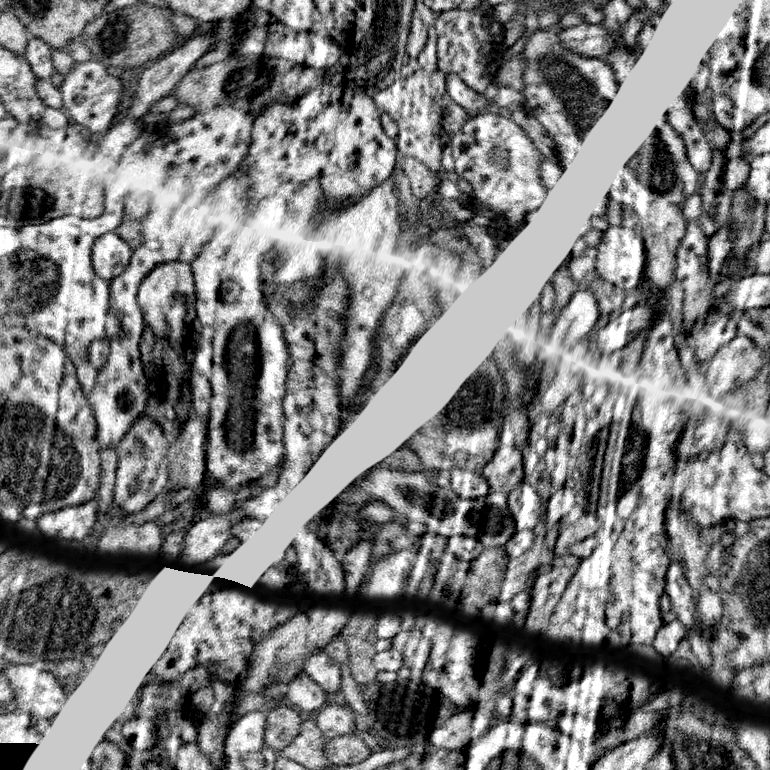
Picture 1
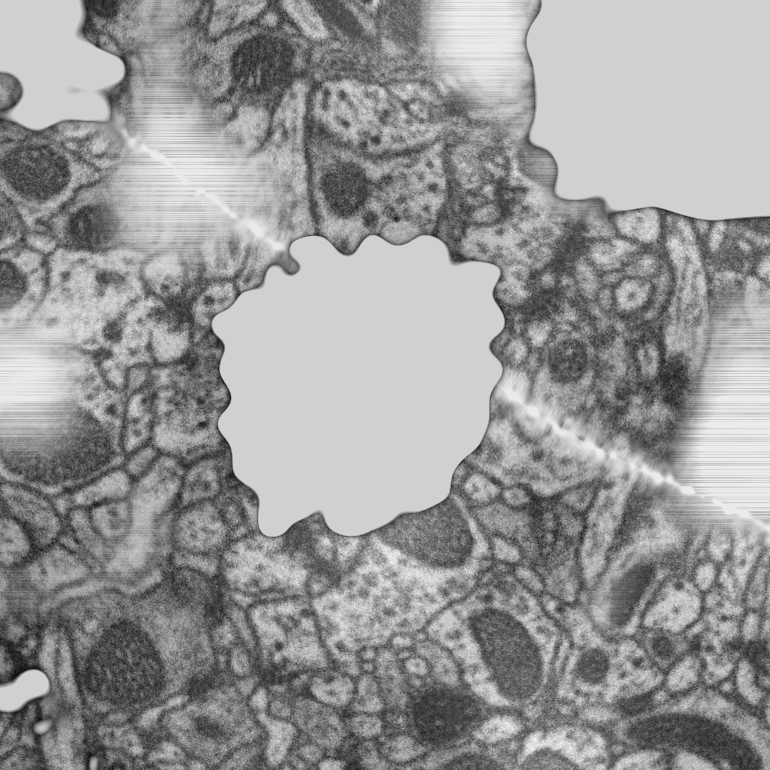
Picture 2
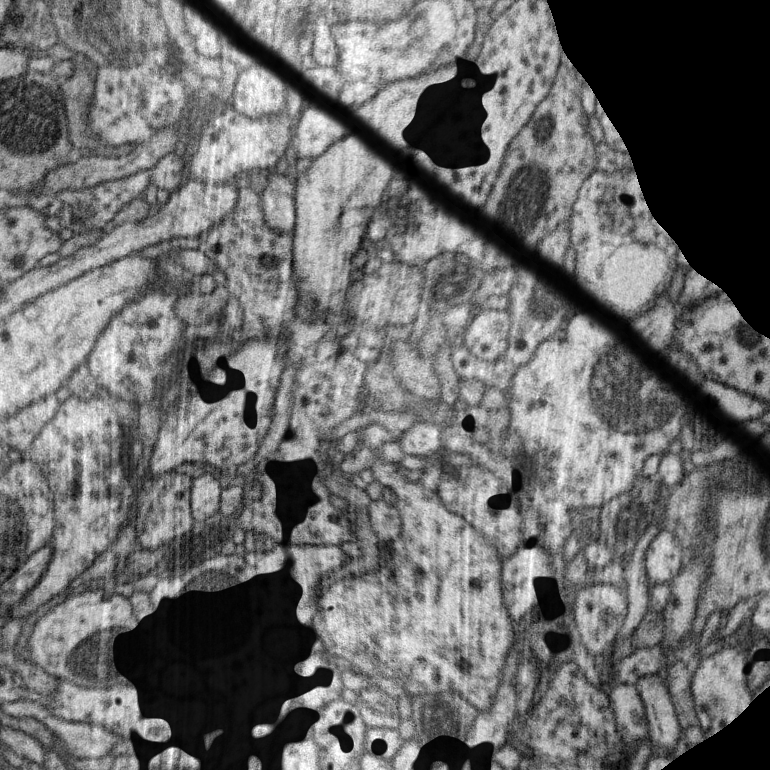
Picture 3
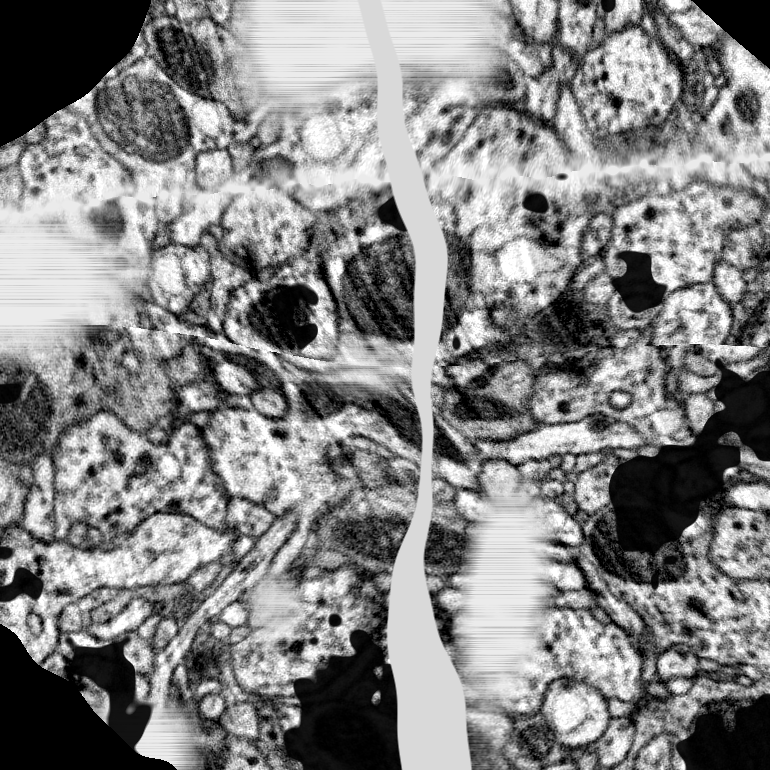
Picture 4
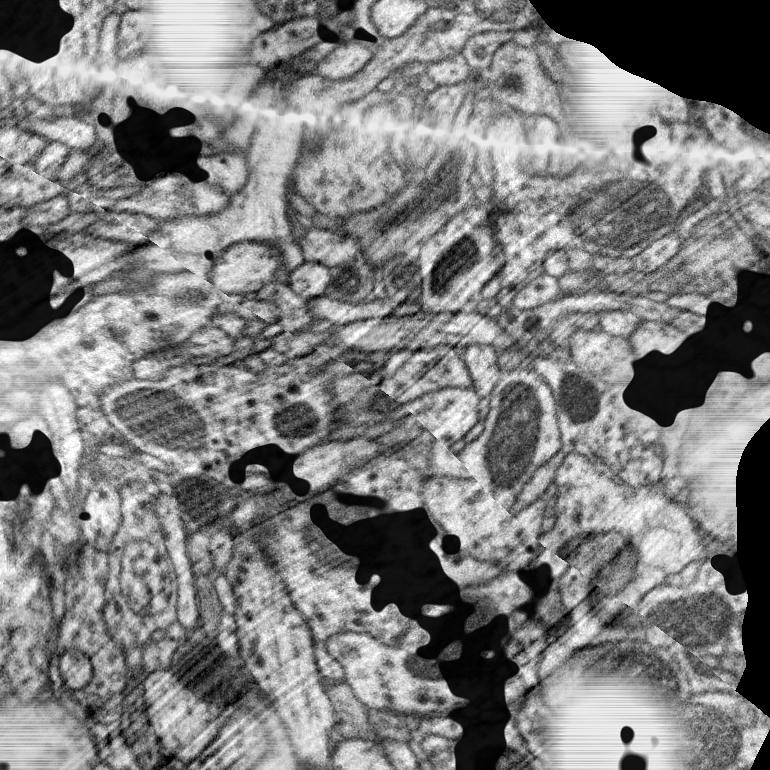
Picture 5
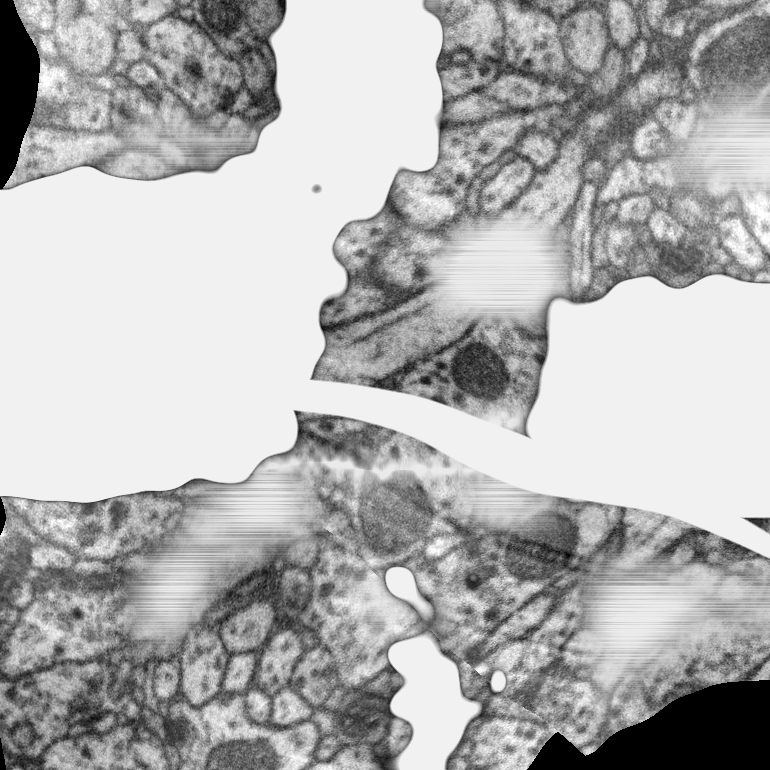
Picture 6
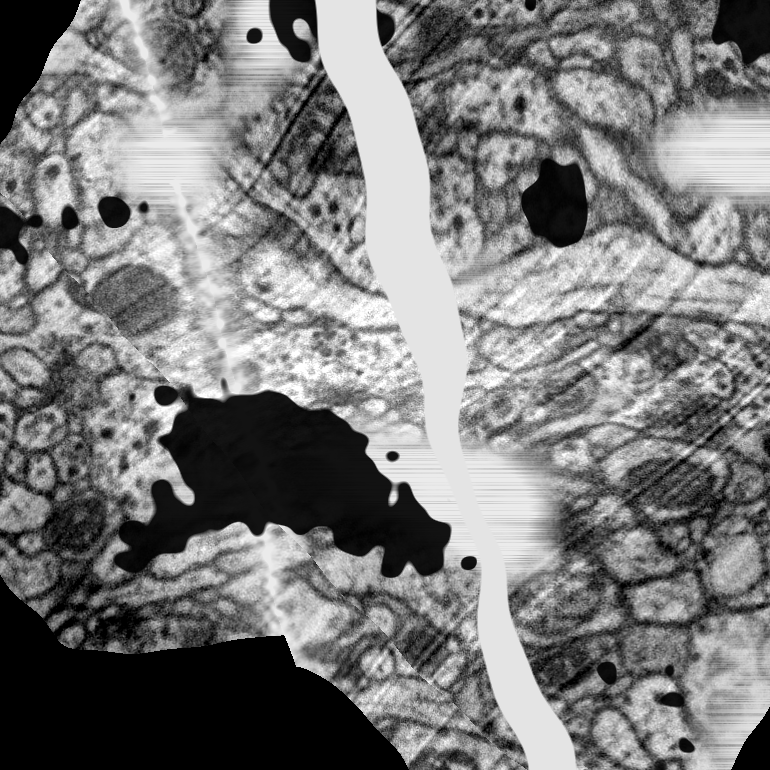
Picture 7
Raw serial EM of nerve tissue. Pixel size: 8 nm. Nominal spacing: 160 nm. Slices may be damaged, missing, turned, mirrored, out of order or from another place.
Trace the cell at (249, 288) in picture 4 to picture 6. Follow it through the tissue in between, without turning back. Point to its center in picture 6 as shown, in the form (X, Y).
(499, 194)

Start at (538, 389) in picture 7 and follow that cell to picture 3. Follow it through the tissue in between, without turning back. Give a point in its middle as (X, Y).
(450, 281)

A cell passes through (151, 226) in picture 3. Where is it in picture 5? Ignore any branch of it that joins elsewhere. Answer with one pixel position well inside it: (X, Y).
(481, 362)

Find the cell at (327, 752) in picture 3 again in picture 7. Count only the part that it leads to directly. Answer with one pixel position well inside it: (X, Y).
(43, 427)

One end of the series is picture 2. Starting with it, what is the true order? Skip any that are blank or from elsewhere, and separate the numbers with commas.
2, 1, 4, 5, 6, 7, 3

